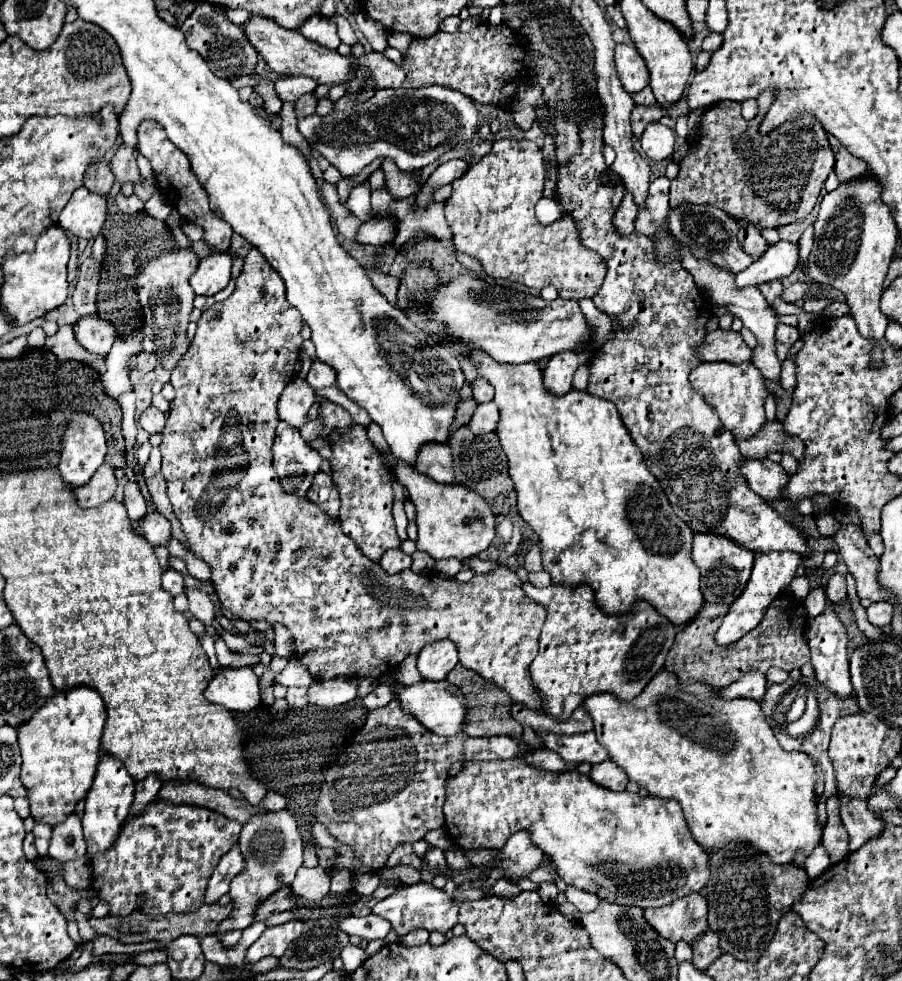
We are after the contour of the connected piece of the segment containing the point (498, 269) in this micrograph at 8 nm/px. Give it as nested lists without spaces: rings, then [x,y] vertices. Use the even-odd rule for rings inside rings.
[[[497,140],[493,148],[501,148],[501,152],[489,152],[477,164],[471,164],[469,170],[453,182],[453,194],[445,202],[445,218],[453,232],[455,250],[479,260],[485,268],[485,274],[491,278],[519,282],[533,290],[543,290],[545,286],[553,284],[559,290],[559,296],[565,300],[593,298],[603,284],[607,268],[597,252],[583,246],[571,214],[563,214],[549,226],[541,226],[535,218],[535,204],[543,196],[545,184],[541,148],[529,140]]]

